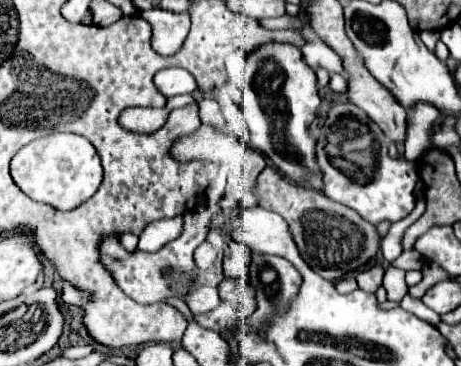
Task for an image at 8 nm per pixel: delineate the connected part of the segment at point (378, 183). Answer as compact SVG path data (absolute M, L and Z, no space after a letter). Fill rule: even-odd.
M334 102L328 110L328 118L326 118L326 126L322 130L322 134L318 136L318 142L316 142L316 164L320 166L320 170L324 170L324 188L322 188L322 194L328 196L330 200L334 202L340 202L352 210L356 210L364 220L368 220L370 224L380 224L382 220L390 220L390 222L398 222L402 218L406 218L412 208L416 206L416 198L414 198L414 186L418 182L418 172L416 172L416 164L414 162L408 162L404 158L400 160L394 160L388 156L388 140L384 136L384 132L376 126L376 124L370 124L370 132L375 140L379 144L378 152L378 165L376 174L372 180L368 180L366 184L358 184L354 178L348 178L346 174L342 174L338 168L334 168L330 162L328 162L328 154L324 150L326 146L326 134L330 132L330 126L342 118L344 114L350 114L354 118L358 118L360 122L368 122L364 118L364 112L358 110L358 106L352 106L350 102ZM380 134L380 136L378 136Z

